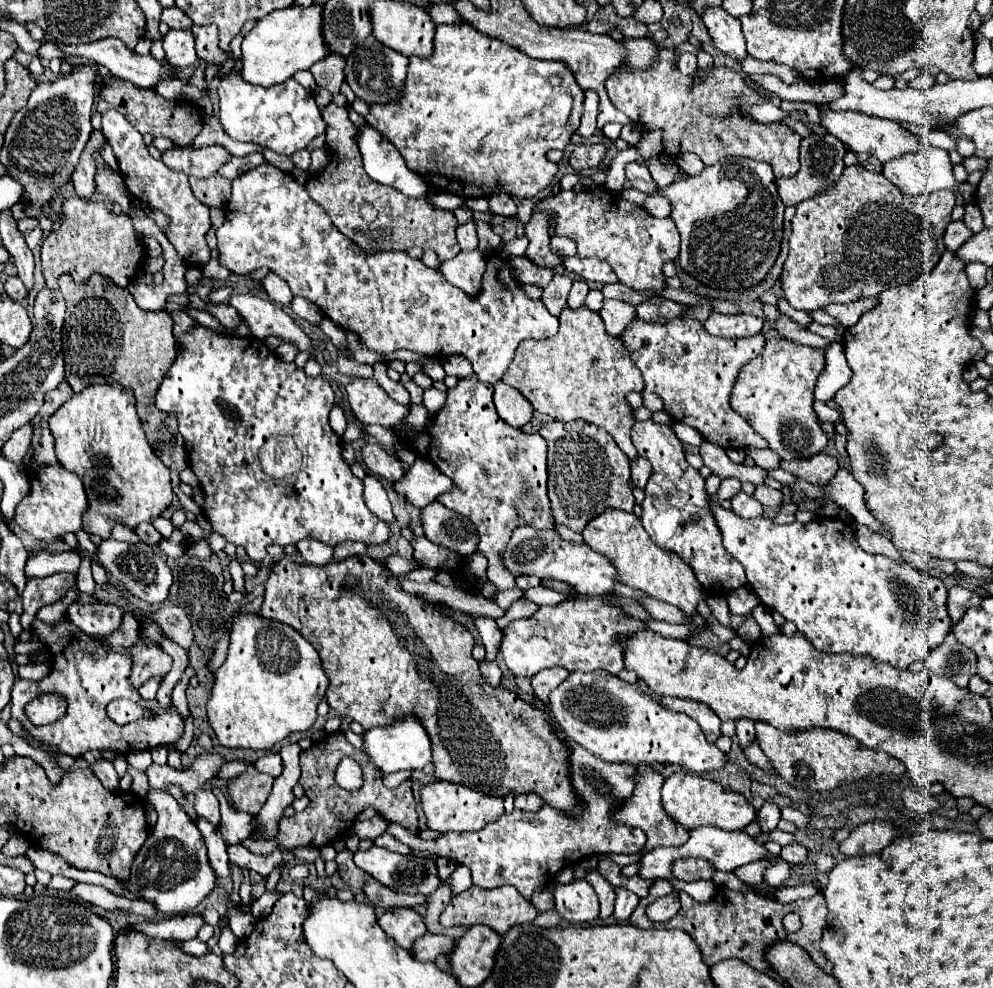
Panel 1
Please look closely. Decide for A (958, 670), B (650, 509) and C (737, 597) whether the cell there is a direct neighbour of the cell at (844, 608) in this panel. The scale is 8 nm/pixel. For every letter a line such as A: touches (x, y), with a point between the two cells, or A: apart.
A: touches (939, 643)
B: touches (724, 546)
C: touches (754, 592)

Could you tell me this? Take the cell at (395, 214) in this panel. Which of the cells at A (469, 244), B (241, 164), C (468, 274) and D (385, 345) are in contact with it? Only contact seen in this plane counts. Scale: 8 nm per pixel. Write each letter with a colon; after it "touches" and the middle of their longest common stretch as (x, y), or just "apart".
A: touches (456, 238)
B: apart
C: touches (451, 258)
D: touches (342, 232)

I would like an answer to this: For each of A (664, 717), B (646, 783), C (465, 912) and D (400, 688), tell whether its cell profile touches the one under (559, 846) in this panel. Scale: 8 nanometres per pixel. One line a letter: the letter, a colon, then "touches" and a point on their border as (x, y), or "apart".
A: touches (593, 753)
B: touches (625, 823)
C: touches (500, 886)
D: touches (571, 783)

